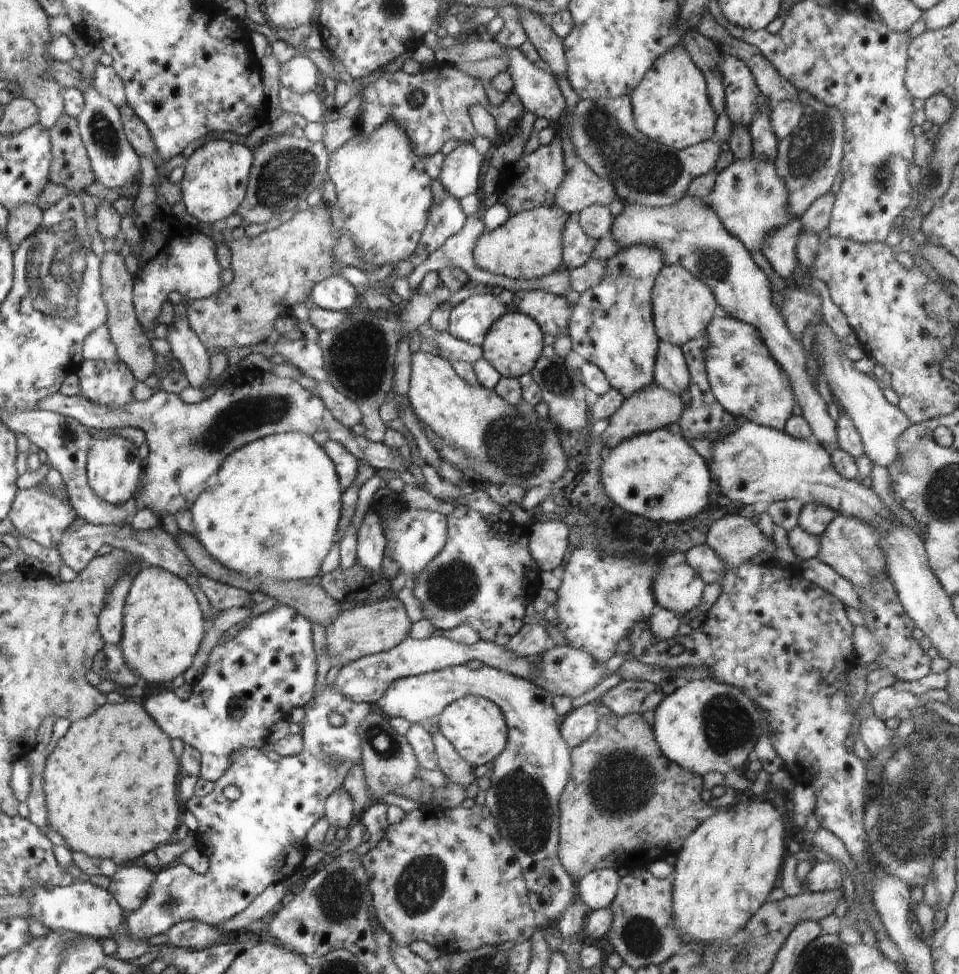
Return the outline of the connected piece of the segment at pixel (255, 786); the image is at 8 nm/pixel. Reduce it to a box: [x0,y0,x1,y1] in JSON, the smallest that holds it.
[126,686,370,941]

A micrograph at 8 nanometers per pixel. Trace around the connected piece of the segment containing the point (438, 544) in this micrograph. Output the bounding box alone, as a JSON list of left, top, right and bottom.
[370,500,448,584]

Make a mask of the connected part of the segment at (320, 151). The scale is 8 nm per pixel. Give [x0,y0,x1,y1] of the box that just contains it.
[235,133,329,227]

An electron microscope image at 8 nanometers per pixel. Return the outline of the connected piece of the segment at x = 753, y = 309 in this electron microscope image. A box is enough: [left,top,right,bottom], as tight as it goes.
[613,195,837,447]

